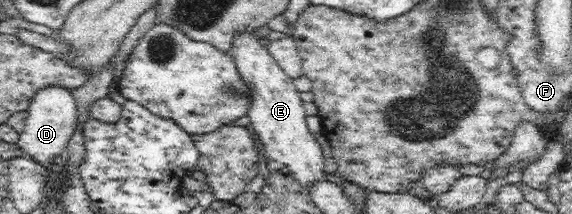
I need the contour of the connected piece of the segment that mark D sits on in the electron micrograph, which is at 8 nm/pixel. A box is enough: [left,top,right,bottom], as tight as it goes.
[17,86,77,167]

